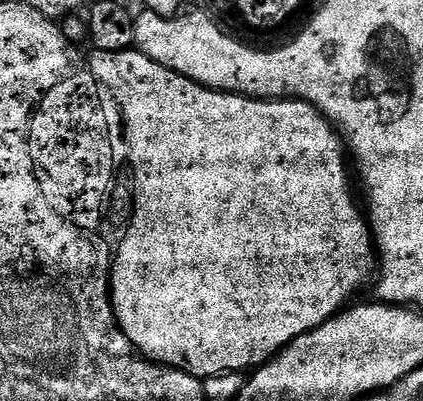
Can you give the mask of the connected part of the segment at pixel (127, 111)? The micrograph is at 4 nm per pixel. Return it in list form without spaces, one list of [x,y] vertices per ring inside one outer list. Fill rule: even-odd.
[[[136,50],[94,51],[92,55],[90,60],[88,57],[87,67],[104,99],[109,99],[109,105],[104,109],[107,124],[114,128],[119,146],[123,146],[127,153],[127,163],[136,167],[135,218],[131,218],[130,229],[125,232],[117,255],[113,257],[109,291],[117,325],[141,355],[155,364],[165,364],[198,378],[245,374],[273,359],[295,338],[323,326],[323,322],[337,315],[354,299],[352,296],[357,288],[374,279],[379,256],[366,213],[359,200],[357,205],[349,185],[349,172],[345,169],[347,149],[337,129],[315,105],[296,98],[258,100],[252,96],[238,96],[236,92],[216,92],[196,84],[191,78],[183,78],[183,74],[175,74],[175,70],[167,70],[167,66],[159,66]]]

